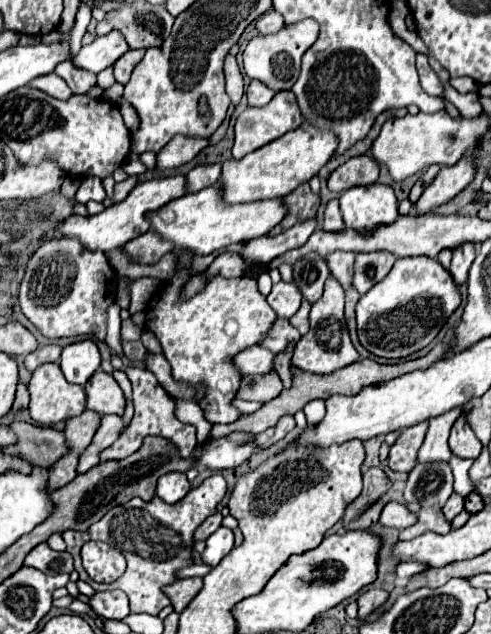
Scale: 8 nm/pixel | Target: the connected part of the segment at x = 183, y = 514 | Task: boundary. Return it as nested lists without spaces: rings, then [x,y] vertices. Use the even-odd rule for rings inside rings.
[[[214,474],[214,476],[206,478],[198,488],[192,488],[176,504],[166,504],[160,498],[152,498],[150,502],[132,498],[130,502],[108,510],[106,516],[100,522],[92,524],[86,532],[66,530],[62,534],[62,538],[68,546],[68,552],[74,558],[74,568],[80,574],[80,580],[88,582],[94,590],[118,588],[118,590],[126,592],[126,596],[130,598],[130,612],[134,612],[134,614],[146,612],[146,614],[156,616],[162,608],[166,608],[170,604],[170,600],[164,596],[164,592],[160,588],[176,580],[174,578],[176,570],[192,564],[190,562],[190,552],[194,546],[192,534],[210,514],[216,514],[216,506],[224,498],[224,494],[226,494],[226,480],[222,478],[222,474]],[[88,540],[102,540],[106,544],[112,544],[126,556],[126,560],[128,560],[126,572],[114,584],[98,584],[98,582],[90,580],[86,570],[82,568],[80,548]]]

